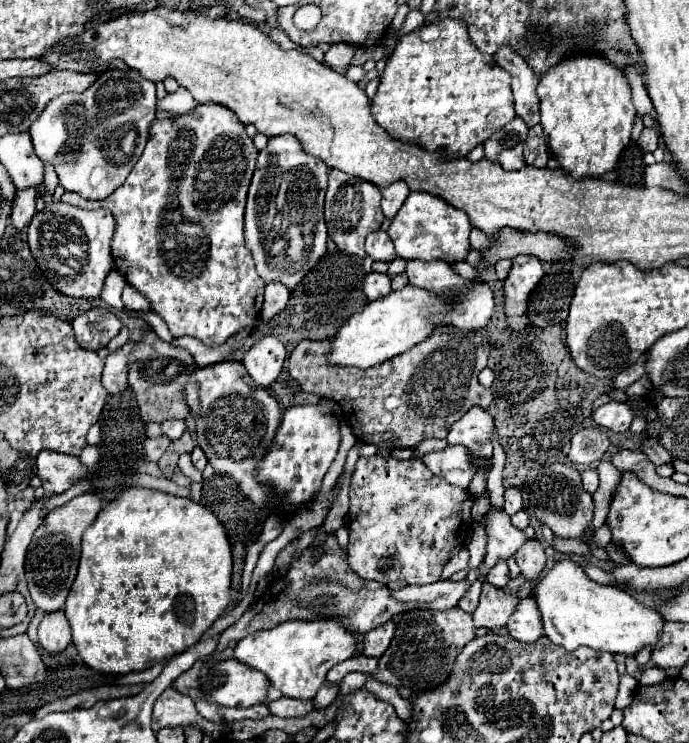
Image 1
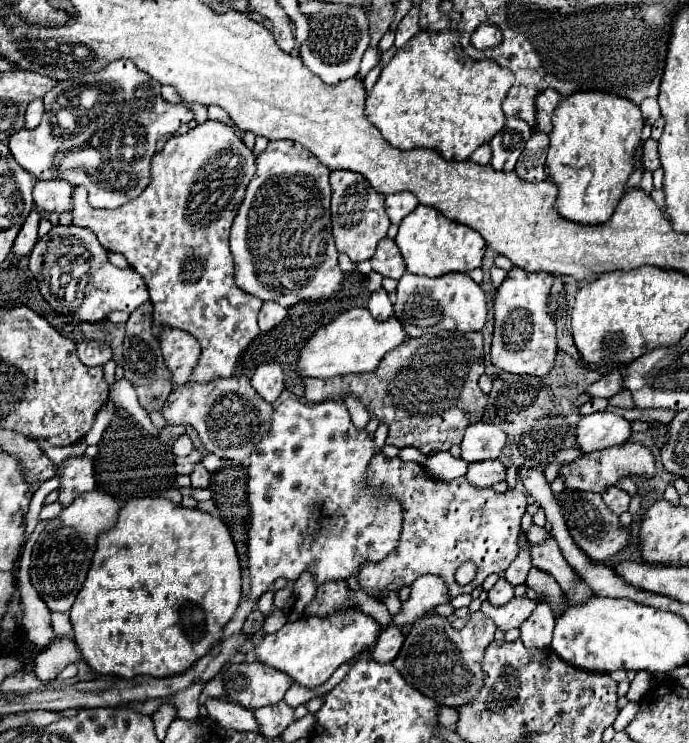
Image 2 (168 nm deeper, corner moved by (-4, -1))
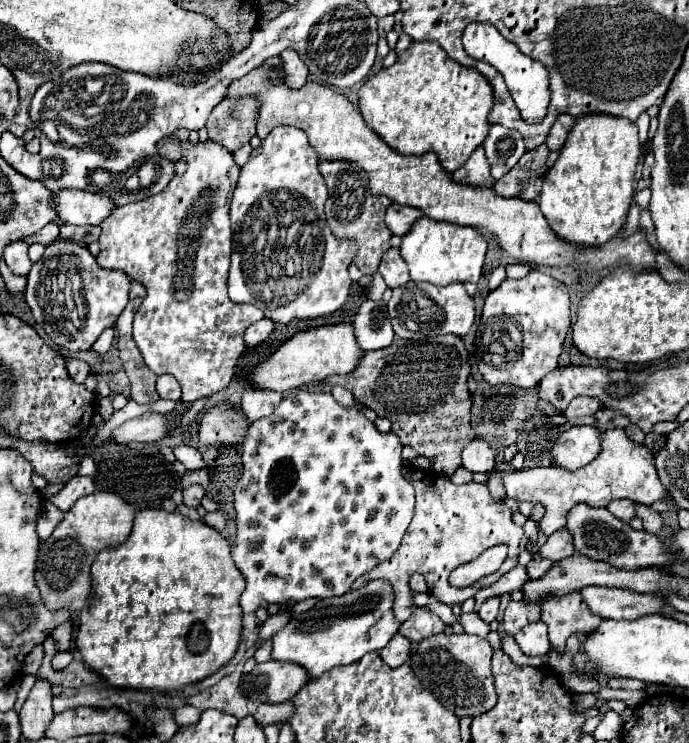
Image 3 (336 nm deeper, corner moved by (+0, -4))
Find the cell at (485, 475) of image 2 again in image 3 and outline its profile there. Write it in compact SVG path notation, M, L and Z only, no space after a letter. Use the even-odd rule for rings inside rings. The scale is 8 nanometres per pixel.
M611 428L603 432L599 456L575 472L565 472L557 466L547 466L547 468L531 468L525 472L503 472L501 476L509 498L525 500L533 504L539 502L545 506L545 514L539 520L539 530L545 536L551 536L553 532L561 530L565 526L567 512L581 502L593 508L605 508L609 506L611 500L627 498L637 504L651 506L667 496L663 484L659 482L653 464L653 454L645 446L631 442L623 432L623 428Z

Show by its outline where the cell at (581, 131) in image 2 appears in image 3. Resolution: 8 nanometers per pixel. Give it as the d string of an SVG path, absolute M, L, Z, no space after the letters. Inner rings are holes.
M601 114L579 118L561 148L555 166L547 172L539 196L539 208L551 230L561 240L581 248L597 248L615 238L623 228L633 202L633 180L639 154L641 144L633 122Z

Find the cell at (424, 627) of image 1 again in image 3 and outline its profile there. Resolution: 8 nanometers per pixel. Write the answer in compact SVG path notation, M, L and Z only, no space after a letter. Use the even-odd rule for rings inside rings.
M435 634L421 640L411 656L411 668L421 684L437 696L445 708L463 716L479 716L497 704L497 692L491 674L493 648L485 638L471 634Z

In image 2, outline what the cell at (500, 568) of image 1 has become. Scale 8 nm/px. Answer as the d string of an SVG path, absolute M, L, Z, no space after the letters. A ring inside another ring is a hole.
M499 577L499 581L493 585L493 589L487 593L487 599L493 603L493 605L503 605L507 603L509 599L513 597L513 585L505 579L505 577Z

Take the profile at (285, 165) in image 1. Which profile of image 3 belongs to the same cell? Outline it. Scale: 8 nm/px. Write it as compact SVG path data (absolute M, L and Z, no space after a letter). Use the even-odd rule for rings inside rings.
M277 126L269 132L269 136L261 142L259 148L253 148L247 164L241 168L239 172L239 182L237 182L237 188L233 192L233 198L231 198L231 210L229 210L229 216L231 216L231 228L233 228L233 256L231 256L231 270L229 270L229 298L233 302L247 302L247 304L257 304L257 308L261 308L265 312L265 318L277 322L277 324L285 324L285 322L291 322L293 318L299 318L299 320L313 320L313 318L321 318L321 316L329 316L333 312L337 312L347 296L349 296L349 290L351 290L351 278L349 278L349 266L353 264L353 258L357 256L357 244L349 238L337 238L331 228L327 226L327 218L325 218L325 210L323 210L323 204L325 204L325 182L323 182L323 176L317 168L317 154L313 152L305 132L301 128L295 128L295 126ZM261 208L267 212L269 216L269 226L261 226Z

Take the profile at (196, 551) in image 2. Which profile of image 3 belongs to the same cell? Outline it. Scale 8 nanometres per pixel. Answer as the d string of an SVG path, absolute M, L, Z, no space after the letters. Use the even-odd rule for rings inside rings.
M147 508L147 510L137 512L131 536L125 540L125 544L99 552L91 568L91 578L93 578L93 590L91 590L87 604L83 606L79 614L75 646L81 652L85 666L93 670L97 676L101 676L107 684L121 688L121 690L159 690L159 692L183 690L183 686L187 684L195 684L213 676L221 666L225 666L235 656L239 642L241 642L241 628L243 628L241 626L243 612L239 606L239 596L245 590L245 578L241 576L239 568L235 568L229 542L215 528L203 524L201 520L189 520L181 516L179 512L165 512L163 508Z

